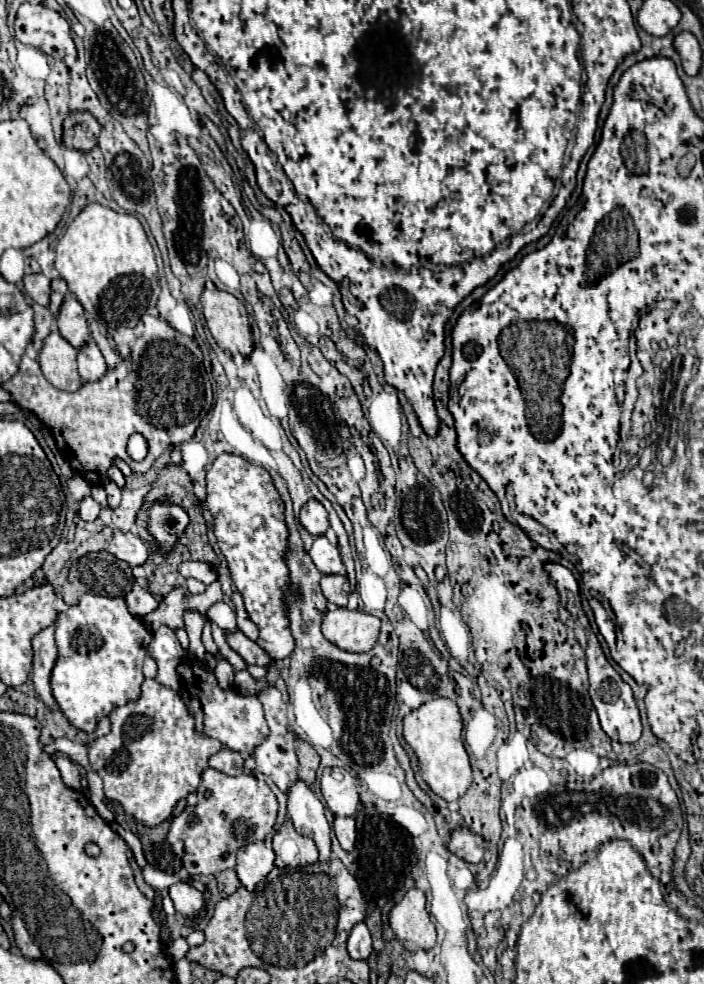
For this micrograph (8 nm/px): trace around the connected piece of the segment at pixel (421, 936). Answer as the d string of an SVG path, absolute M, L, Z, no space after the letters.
M412 888L390 912L390 926L406 950L430 950L436 944L436 930L426 910L426 896Z

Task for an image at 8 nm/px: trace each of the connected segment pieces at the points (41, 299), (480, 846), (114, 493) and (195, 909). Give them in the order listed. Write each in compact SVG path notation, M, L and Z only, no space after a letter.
M30 274L24 276L24 292L38 304L48 306L50 304L50 278L44 274Z
M460 828L452 832L448 850L466 862L478 864L484 860L484 838L470 832L468 828Z
M108 482L104 488L106 488L106 492L108 492L108 504L110 504L110 508L118 508L122 490L120 490L120 488L118 488L114 482Z
M178 882L170 888L170 898L174 902L176 912L184 914L186 918L198 918L200 910L204 908L204 894L184 882Z

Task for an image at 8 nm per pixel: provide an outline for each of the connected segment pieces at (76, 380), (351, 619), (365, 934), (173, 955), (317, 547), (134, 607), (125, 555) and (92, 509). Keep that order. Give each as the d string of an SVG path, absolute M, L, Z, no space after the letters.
M52 332L40 352L40 368L46 380L64 392L76 392L82 386L82 378L76 368L78 350L64 340L58 332Z
M334 608L324 614L324 636L342 650L368 652L380 634L380 618L362 610Z
M358 922L348 936L348 954L358 960L366 960L372 952L372 934L364 922Z
M178 938L178 940L174 940L172 942L172 946L168 948L168 956L170 956L170 960L172 962L178 962L180 958L184 958L186 956L186 952L188 952L188 942L184 940L184 938Z
M316 536L308 554L322 574L346 574L338 546L332 544L326 536Z
M132 590L126 596L126 604L128 604L128 610L138 618L144 618L158 608L156 598L148 590Z
M116 530L110 540L108 552L114 554L118 560L128 562L130 566L142 566L148 560L146 544L138 536L134 536L132 532Z
M86 496L82 502L80 502L80 518L86 520L86 522L92 522L96 520L100 514L100 506L98 502L92 498L92 496Z

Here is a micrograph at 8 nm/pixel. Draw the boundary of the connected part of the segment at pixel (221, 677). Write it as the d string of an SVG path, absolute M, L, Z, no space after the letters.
M218 656L216 660L218 660L218 662L216 662L216 668L214 668L214 674L216 674L220 686L224 686L224 690L226 690L228 686L232 686L232 682L234 682L234 674L236 674L236 672L234 672L232 664L230 664L228 660L224 660L222 656Z

